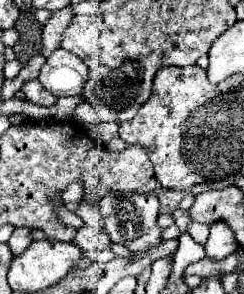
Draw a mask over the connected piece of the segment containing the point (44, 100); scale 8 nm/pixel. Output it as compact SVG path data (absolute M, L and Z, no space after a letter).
M39 79L25 81L23 87L21 87L21 91L23 91L25 97L27 97L31 103L35 103L35 105L51 107L51 105L55 105L55 101L57 101L57 97L55 97L53 93L49 93L49 91L39 83Z

